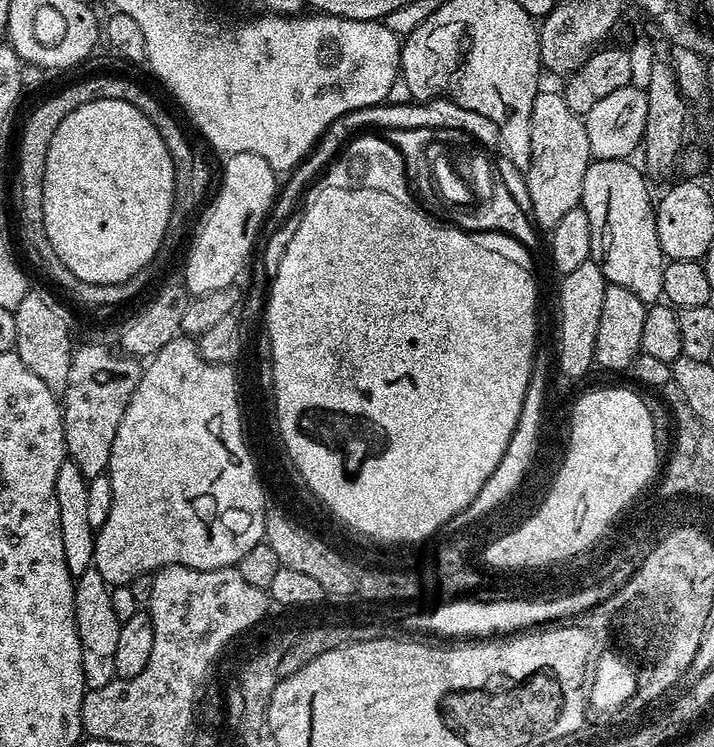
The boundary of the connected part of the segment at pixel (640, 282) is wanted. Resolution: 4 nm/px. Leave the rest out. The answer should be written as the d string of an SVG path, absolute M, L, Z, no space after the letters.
M593 159L586 170L586 178L582 178L581 205L586 210L586 218L590 218L590 246L592 247L591 263L597 264L602 270L605 281L614 286L623 286L638 294L646 306L651 306L664 295L662 290L662 274L666 257L658 242L656 229L656 210L654 196L648 193L649 181L639 167L636 168L627 159L598 160Z

